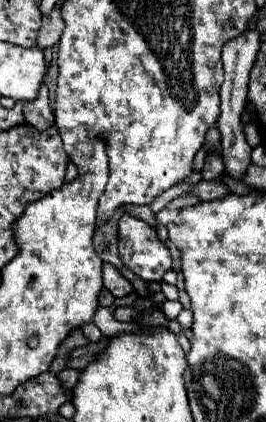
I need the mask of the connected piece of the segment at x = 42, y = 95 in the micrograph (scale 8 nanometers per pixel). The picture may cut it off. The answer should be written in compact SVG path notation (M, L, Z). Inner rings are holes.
M46 85L40 87L38 97L34 99L34 103L26 103L24 105L24 117L38 131L50 129L54 125L54 113L52 113L50 103L48 103L48 87Z

